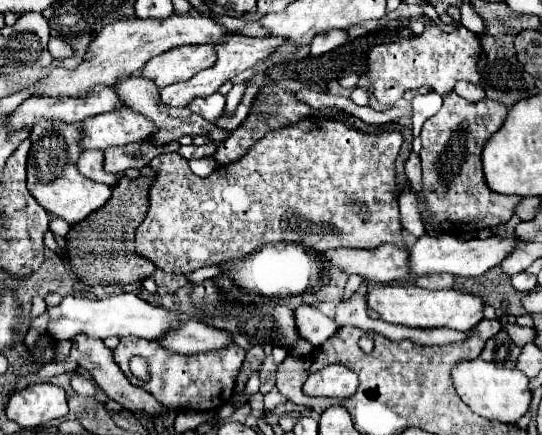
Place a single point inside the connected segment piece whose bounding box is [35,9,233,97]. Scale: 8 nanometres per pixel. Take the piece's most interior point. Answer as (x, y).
(121, 49)

